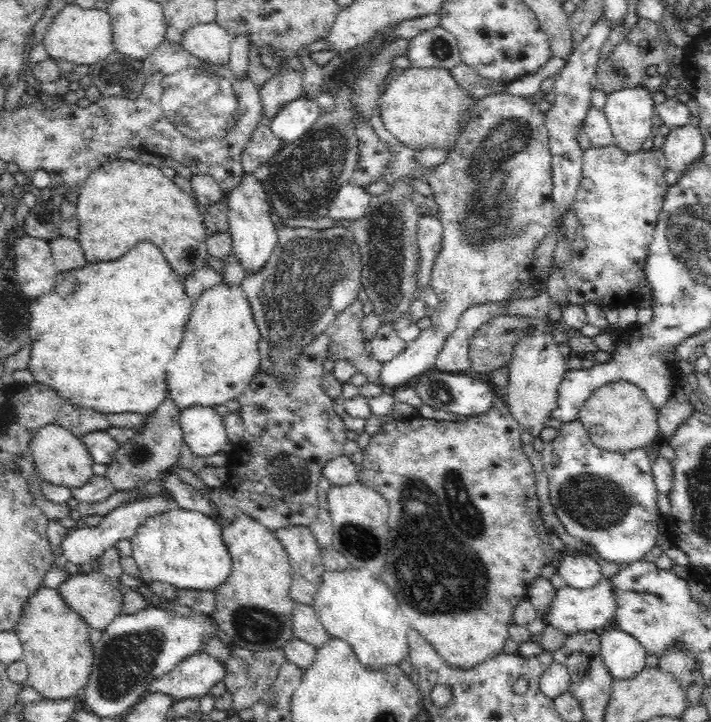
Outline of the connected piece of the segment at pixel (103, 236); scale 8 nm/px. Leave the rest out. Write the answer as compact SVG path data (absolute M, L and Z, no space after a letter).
M120 159L92 171L80 190L76 213L79 222L78 244L81 246L87 263L112 262L136 246L136 242L148 240L163 251L171 269L185 278L200 268L207 266L207 244L203 218L196 207L196 201L184 193L173 181L165 177L158 166L144 165L140 161L129 162Z

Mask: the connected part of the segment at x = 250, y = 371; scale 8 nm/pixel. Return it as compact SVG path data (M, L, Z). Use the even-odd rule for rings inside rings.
M218 284L202 292L193 303L188 326L180 342L180 350L176 350L174 370L172 372L168 370L168 398L174 403L176 409L182 411L192 406L217 409L224 407L230 400L237 400L260 366L261 356L256 344L260 337L251 313L251 305L242 298L240 290Z

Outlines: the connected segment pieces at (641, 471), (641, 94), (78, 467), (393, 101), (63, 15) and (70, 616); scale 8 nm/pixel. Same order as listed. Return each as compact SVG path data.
M576 420L566 423L551 441L544 442L541 461L548 477L550 504L554 507L556 518L567 533L589 546L602 560L625 566L634 561L642 561L644 556L658 542L658 527L661 513L657 507L657 490L653 470L644 454L644 449L619 452L604 450L589 441L587 432Z
M643 86L607 94L601 109L611 128L613 145L627 153L640 151L651 136L654 108L650 92Z
M57 424L41 427L32 437L28 451L32 455L33 475L52 486L72 490L85 486L93 476L92 465L94 462L87 447L83 445L80 437L72 435L70 431L58 427Z
M407 68L404 73L391 82L385 94L379 98L382 121L390 134L404 143L413 151L424 147L445 148L452 150L458 144L459 122L462 117L470 117L470 110L475 106L478 98L466 92L456 78L452 76L450 69L420 69Z
M74 3L66 5L48 26L43 46L48 53L48 58L53 61L66 60L75 66L79 64L91 66L95 62L104 60L113 51L113 30L110 18L107 12L96 8L85 10Z
M41 586L24 603L14 631L23 646L23 658L29 672L25 685L36 690L46 700L79 698L91 675L94 660L88 628L88 623L66 605L57 589Z

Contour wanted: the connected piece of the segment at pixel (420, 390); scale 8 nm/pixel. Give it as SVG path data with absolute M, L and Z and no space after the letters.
M436 367L428 370L425 374L420 375L420 380L414 384L414 391L421 402L434 409L434 411L445 411L456 417L476 416L487 413L492 409L492 404L496 402L492 396L492 390L468 376L462 376L462 373L442 374Z

